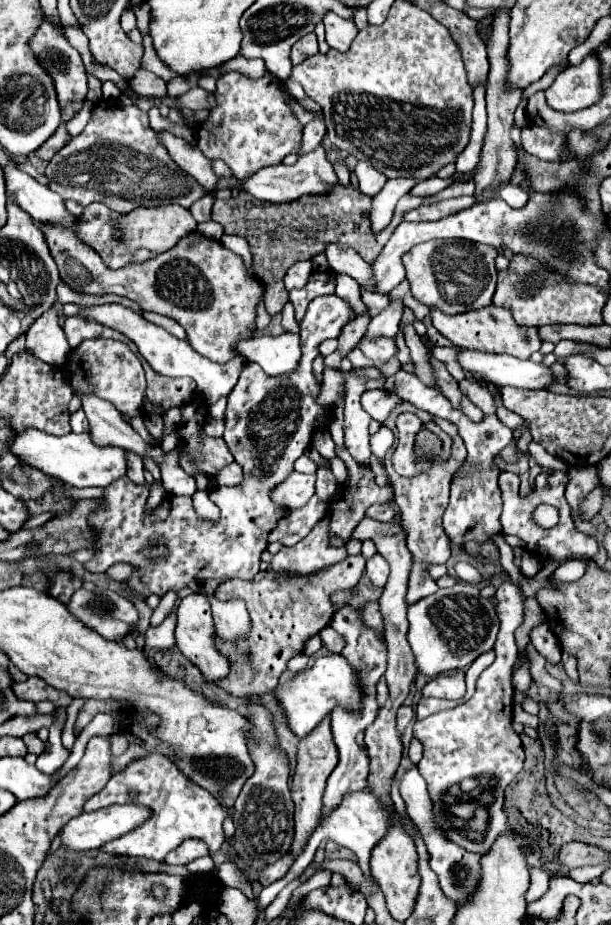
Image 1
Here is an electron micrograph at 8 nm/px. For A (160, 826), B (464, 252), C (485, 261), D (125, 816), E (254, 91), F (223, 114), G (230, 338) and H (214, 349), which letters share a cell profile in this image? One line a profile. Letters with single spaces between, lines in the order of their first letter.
A
B C
D
E F
G H

